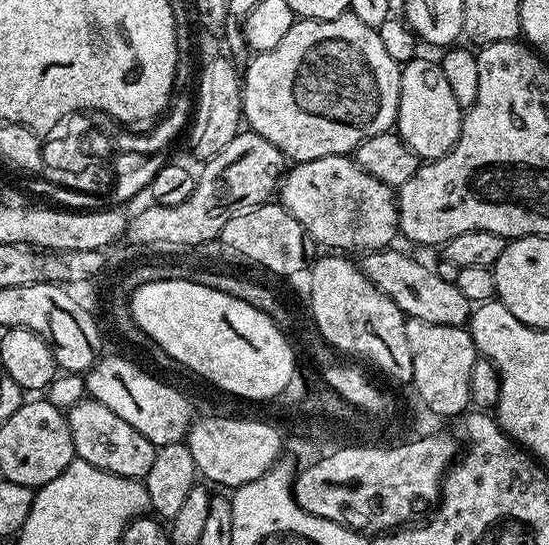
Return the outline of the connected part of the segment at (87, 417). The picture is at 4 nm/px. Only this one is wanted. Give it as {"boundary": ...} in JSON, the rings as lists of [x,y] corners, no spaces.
{"boundary":[[[84,396],[65,413],[69,436],[73,436],[73,448],[78,461],[93,464],[93,468],[101,468],[122,478],[146,479],[157,447],[145,440],[145,436],[141,436],[141,432],[137,432],[133,424],[121,420],[121,416],[115,415],[111,409],[105,408],[105,404],[90,396]]]}

